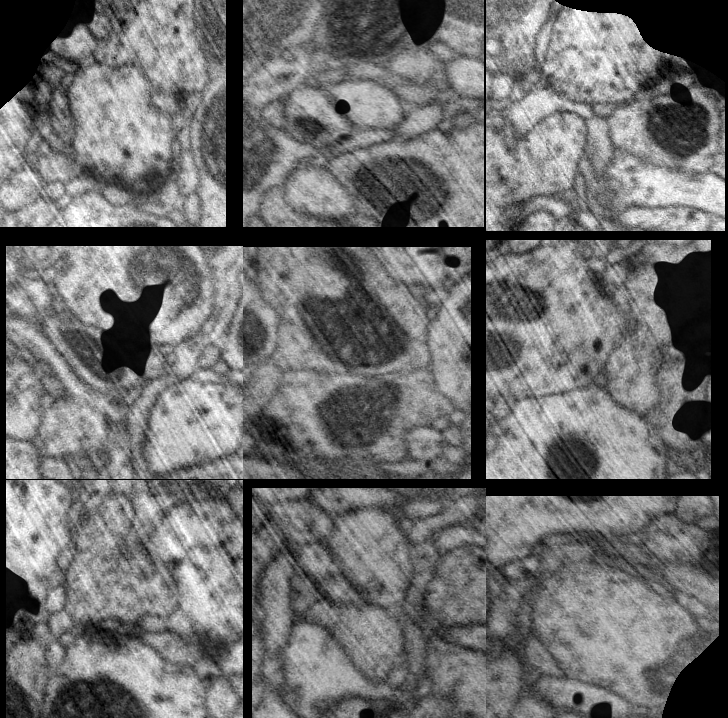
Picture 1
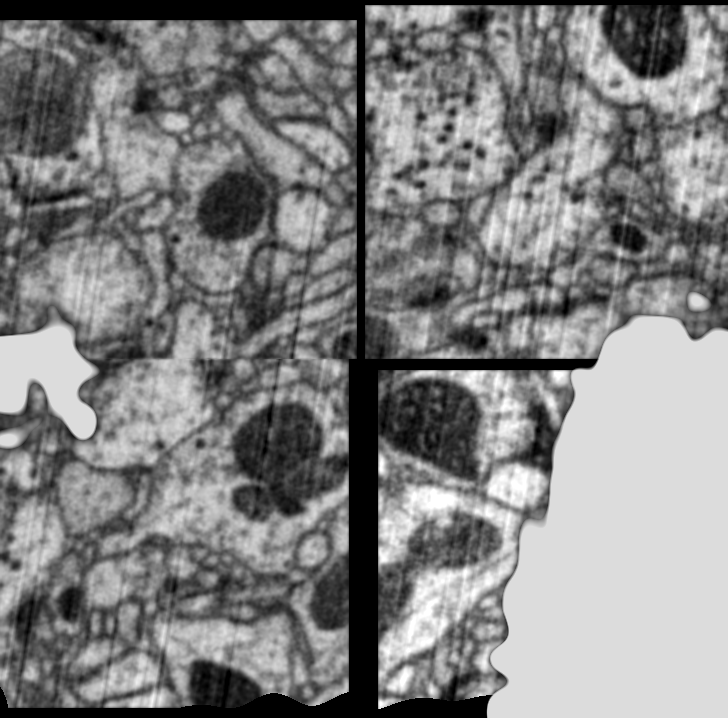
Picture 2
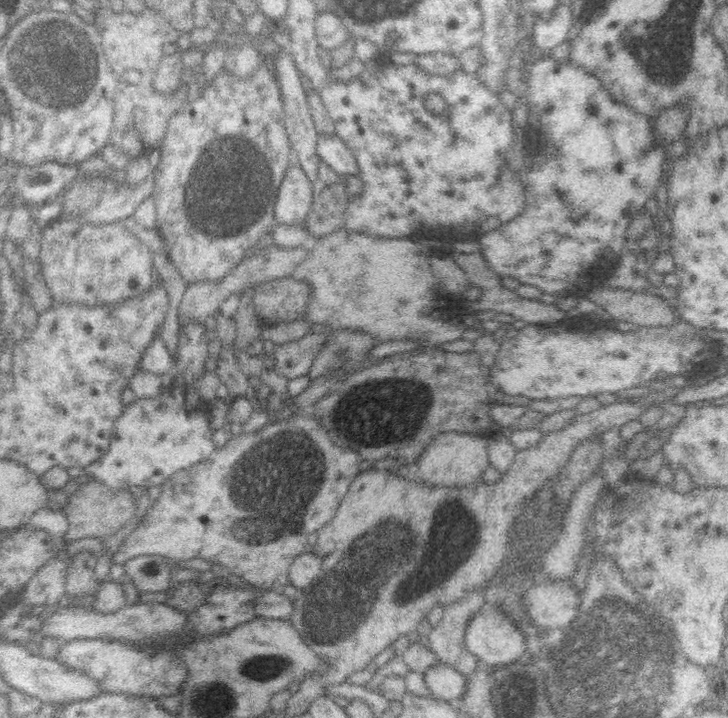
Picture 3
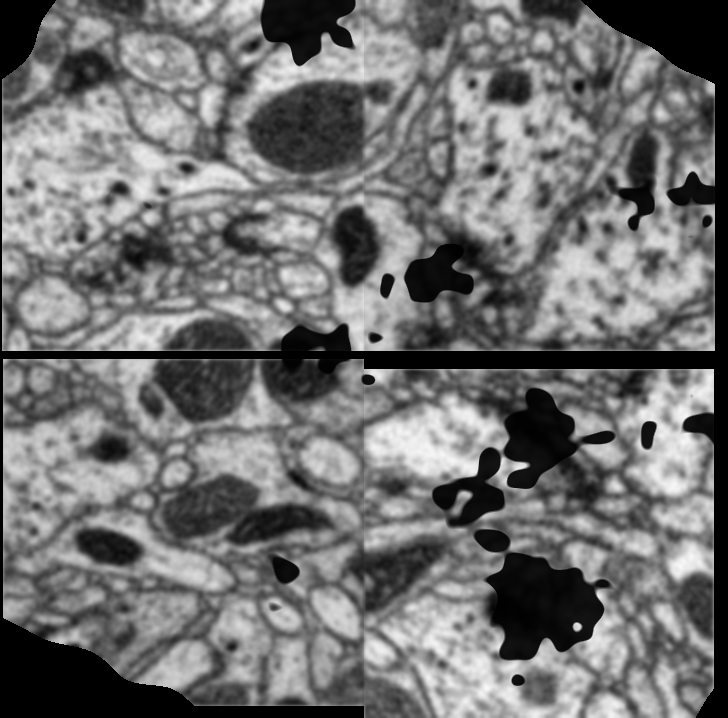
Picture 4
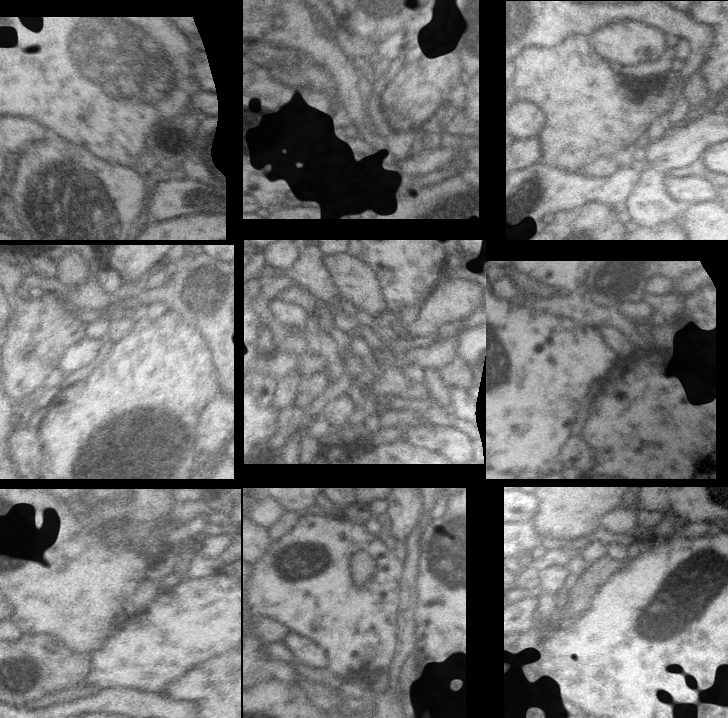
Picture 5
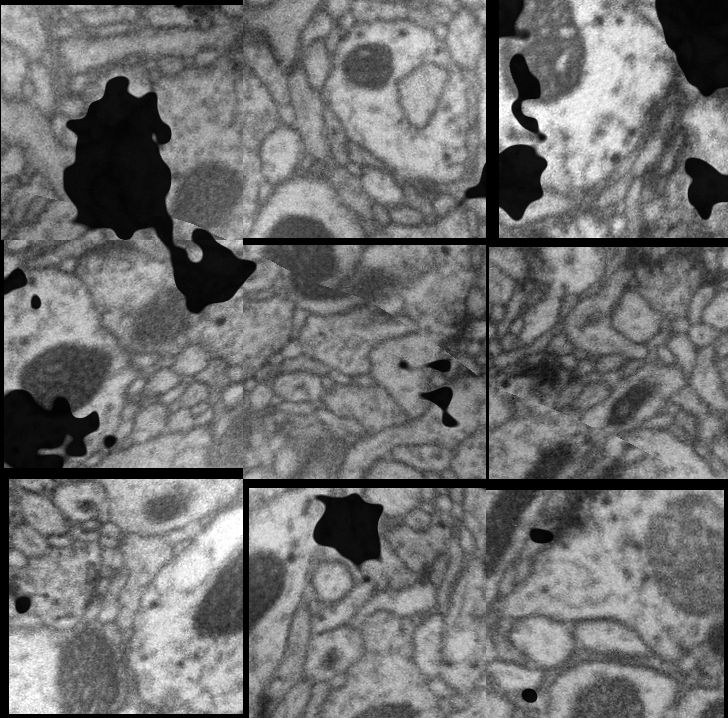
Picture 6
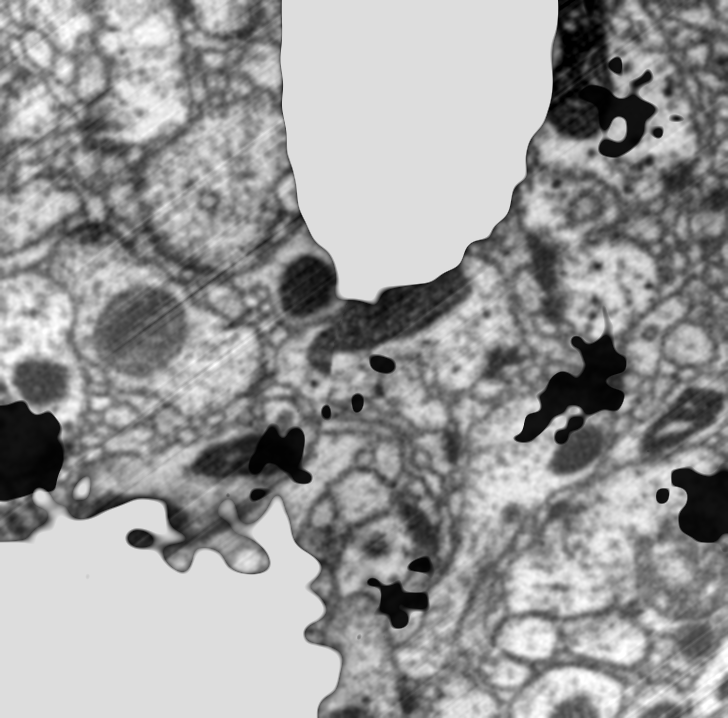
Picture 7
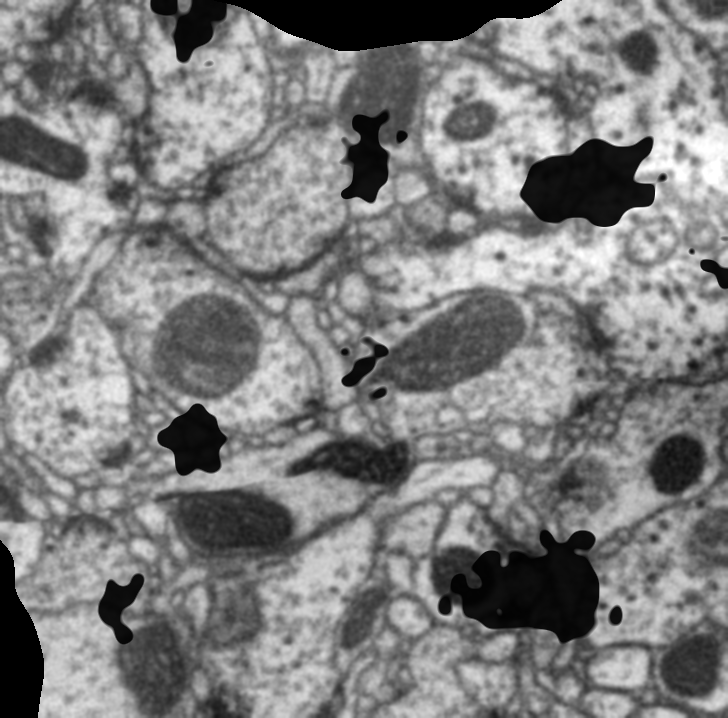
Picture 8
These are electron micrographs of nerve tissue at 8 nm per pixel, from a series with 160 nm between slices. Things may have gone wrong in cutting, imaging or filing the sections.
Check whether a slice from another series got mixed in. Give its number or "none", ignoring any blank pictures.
none

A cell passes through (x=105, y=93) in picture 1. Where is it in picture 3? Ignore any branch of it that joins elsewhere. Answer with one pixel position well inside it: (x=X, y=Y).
(x=721, y=443)

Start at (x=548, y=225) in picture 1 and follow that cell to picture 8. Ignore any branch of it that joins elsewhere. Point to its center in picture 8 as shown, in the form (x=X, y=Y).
(x=406, y=615)

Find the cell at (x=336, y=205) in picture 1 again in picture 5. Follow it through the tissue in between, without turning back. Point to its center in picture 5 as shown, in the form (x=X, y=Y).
(x=634, y=42)

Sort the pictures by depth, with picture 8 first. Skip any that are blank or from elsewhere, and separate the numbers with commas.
8, 7, 6, 5, 4, 3, 2, 1

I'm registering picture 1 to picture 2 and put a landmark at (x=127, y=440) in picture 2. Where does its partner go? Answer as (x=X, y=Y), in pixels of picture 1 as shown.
(x=609, y=432)

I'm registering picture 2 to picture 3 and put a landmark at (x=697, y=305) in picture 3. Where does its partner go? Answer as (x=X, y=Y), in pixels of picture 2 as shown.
(x=687, y=264)

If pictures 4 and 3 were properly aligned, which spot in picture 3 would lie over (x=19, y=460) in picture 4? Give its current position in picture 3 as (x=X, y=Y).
(x=153, y=640)

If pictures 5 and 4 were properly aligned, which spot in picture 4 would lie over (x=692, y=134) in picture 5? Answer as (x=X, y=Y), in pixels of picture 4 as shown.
(x=322, y=567)

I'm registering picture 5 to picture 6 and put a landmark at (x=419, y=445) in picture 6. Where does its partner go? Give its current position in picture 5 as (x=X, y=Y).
(x=100, y=688)

